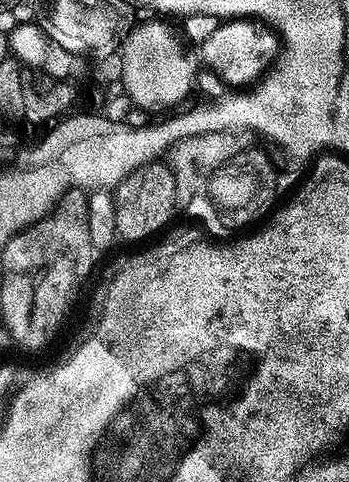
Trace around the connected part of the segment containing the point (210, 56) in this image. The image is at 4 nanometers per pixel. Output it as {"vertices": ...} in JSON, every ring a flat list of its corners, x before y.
{"vertices":[[235,18,219,23,219,28,214,28,206,36,206,41,200,49,200,60,206,64,234,90,242,90,253,85,278,59,280,51,280,37,261,22,250,18]]}

